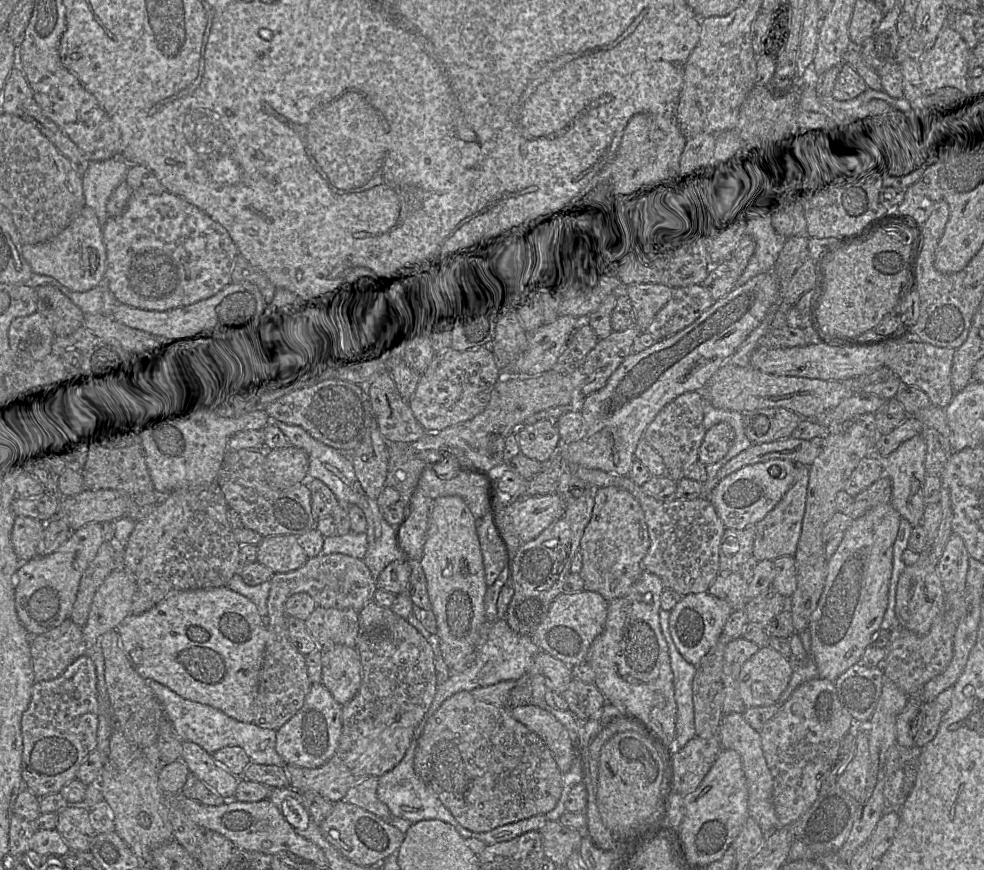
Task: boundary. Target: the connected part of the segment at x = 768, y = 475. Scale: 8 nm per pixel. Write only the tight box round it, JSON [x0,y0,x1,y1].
[709,459,796,530]

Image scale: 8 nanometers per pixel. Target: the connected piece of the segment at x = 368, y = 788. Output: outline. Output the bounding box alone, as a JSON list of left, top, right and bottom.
[342,777,391,819]

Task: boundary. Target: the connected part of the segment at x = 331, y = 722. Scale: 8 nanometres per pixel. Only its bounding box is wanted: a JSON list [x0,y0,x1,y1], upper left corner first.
[275,684,342,768]

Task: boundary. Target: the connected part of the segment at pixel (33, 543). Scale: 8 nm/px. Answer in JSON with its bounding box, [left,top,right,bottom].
[11,516,44,563]

